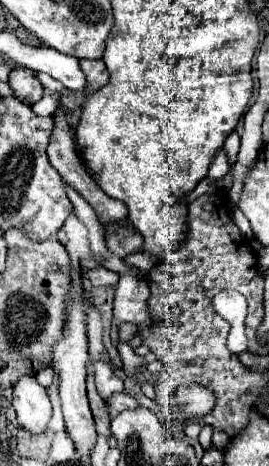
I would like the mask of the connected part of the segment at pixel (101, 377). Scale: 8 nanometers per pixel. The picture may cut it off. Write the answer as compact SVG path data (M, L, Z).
M95 360L93 362L95 366L95 384L97 384L97 392L99 396L107 402L107 398L115 392L123 392L125 386L123 386L123 380L117 378L111 370L111 366L107 362L101 362L101 360Z

